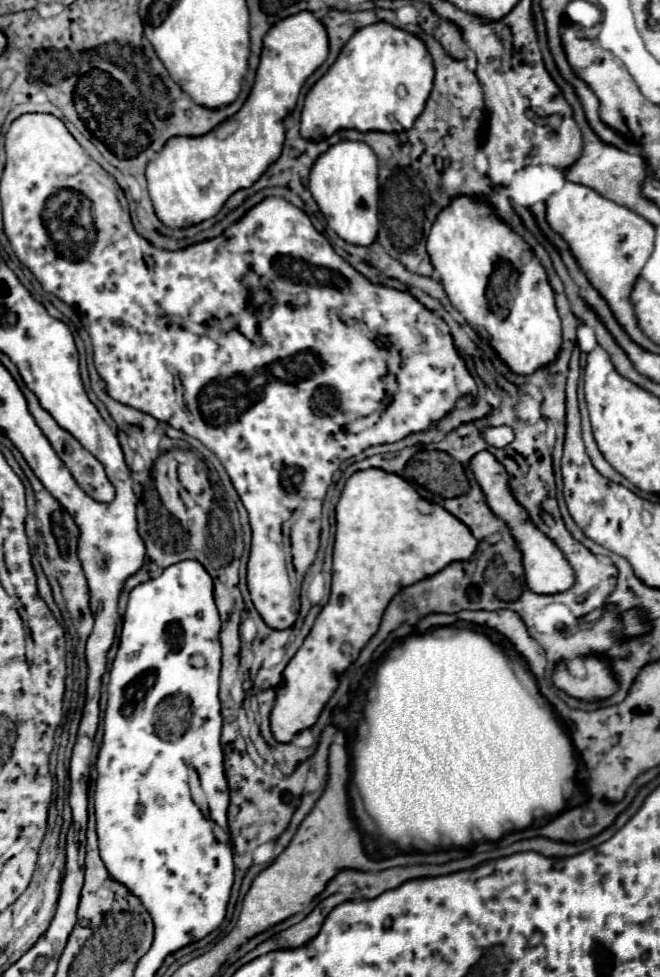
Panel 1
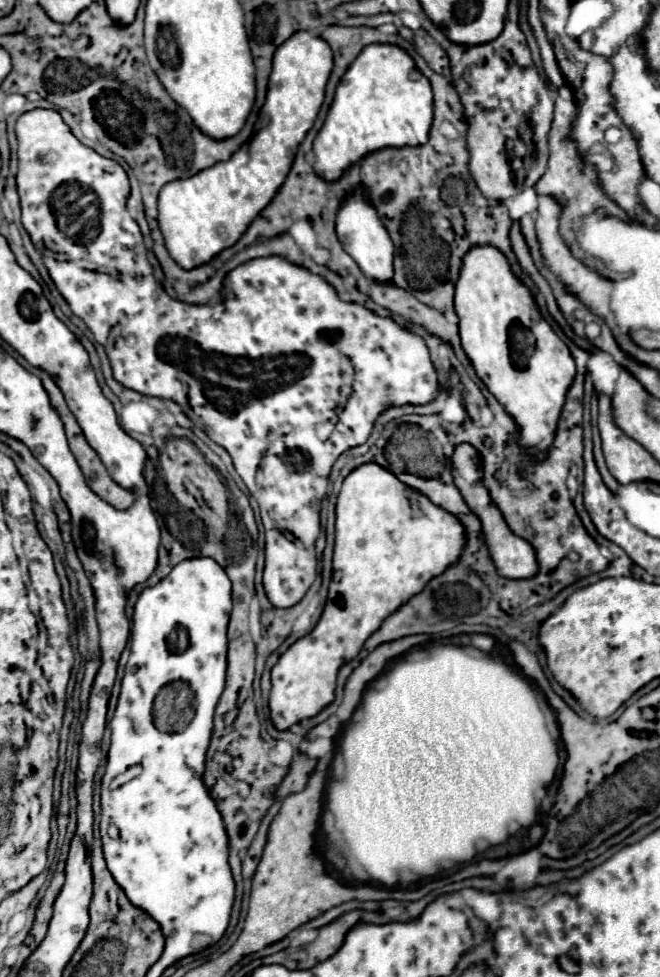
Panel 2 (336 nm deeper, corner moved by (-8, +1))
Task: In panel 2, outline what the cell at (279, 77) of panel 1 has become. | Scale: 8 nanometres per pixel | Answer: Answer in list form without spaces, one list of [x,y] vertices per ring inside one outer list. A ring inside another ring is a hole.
[[[297,31],[289,41],[285,41],[273,57],[273,73],[269,77],[269,91],[267,101],[259,113],[259,119],[255,123],[255,135],[249,141],[249,147],[237,151],[229,161],[221,161],[209,169],[203,169],[201,173],[189,177],[189,179],[177,179],[165,185],[159,193],[159,229],[165,239],[165,247],[171,255],[171,259],[181,269],[195,269],[205,263],[209,263],[217,253],[237,243],[237,237],[245,233],[245,229],[253,223],[253,219],[269,205],[269,201],[275,197],[277,189],[283,185],[293,157],[297,153],[297,147],[305,139],[307,131],[313,127],[317,113],[321,109],[321,103],[325,99],[325,85],[333,69],[333,53],[329,45],[321,39],[311,35],[309,31]]]

